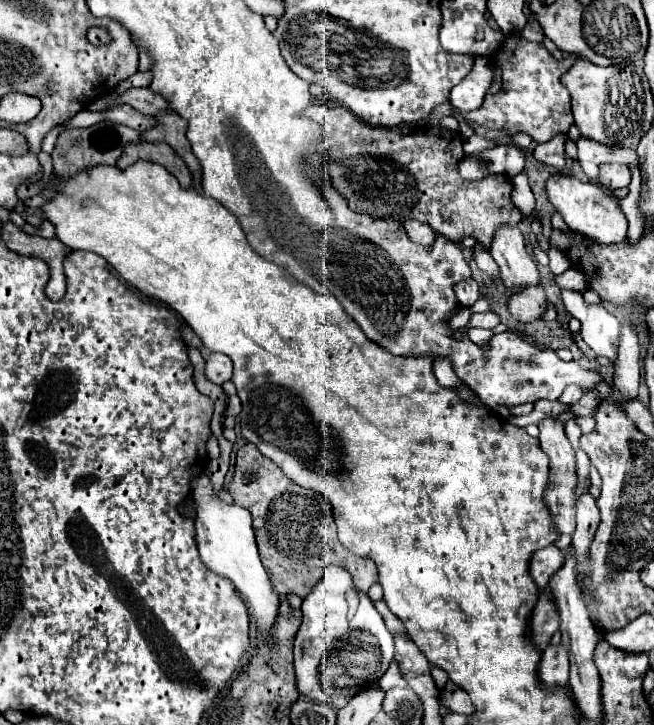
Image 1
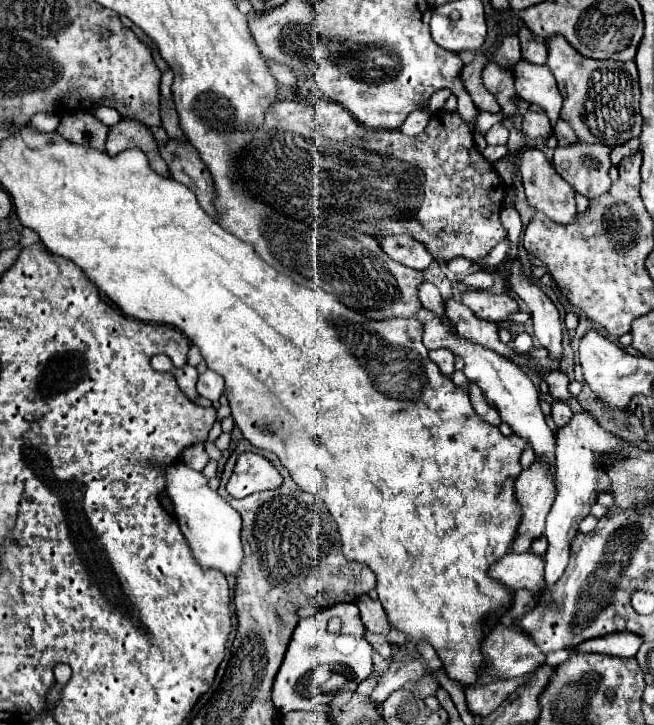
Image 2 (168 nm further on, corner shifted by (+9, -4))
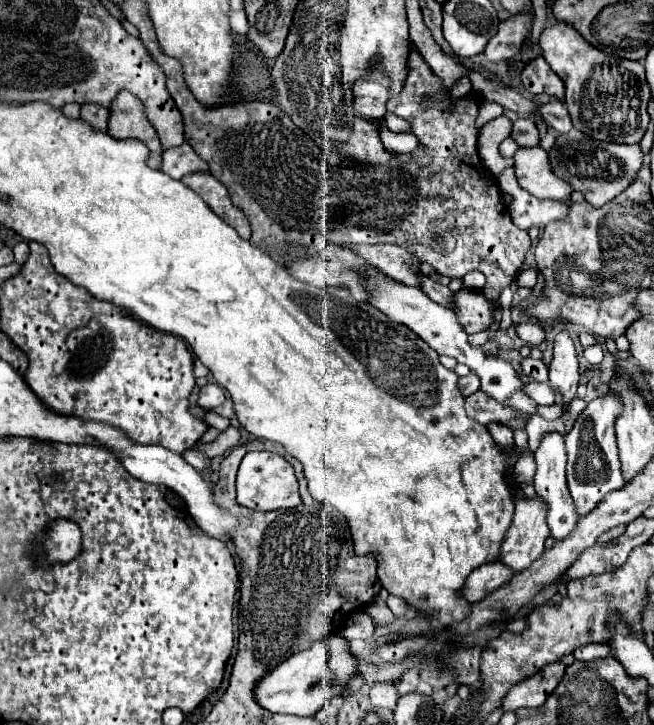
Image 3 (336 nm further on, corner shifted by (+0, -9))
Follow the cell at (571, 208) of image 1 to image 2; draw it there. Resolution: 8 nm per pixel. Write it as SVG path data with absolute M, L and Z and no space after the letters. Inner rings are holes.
M525 149L521 161L521 175L523 175L523 187L525 195L531 207L545 213L549 219L557 221L559 225L571 225L577 219L577 205L575 205L575 191L569 187L569 183L553 169L553 165L547 161L547 157L539 149Z

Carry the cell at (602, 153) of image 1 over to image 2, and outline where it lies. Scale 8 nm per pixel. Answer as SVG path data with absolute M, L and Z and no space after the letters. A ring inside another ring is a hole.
M561 119L557 121L555 137L557 137L557 141L559 141L561 147L565 147L565 145L575 145L577 141L581 141L581 139L575 135L575 131L573 131L565 121L561 121Z

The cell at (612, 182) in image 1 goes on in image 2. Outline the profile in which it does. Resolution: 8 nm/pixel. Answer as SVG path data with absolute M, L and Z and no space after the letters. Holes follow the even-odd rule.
M579 143L573 147L557 147L553 165L561 177L587 199L595 199L609 191L611 159L609 147Z

